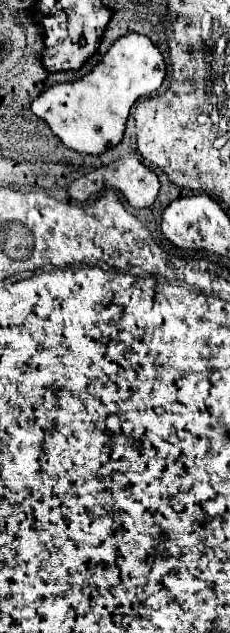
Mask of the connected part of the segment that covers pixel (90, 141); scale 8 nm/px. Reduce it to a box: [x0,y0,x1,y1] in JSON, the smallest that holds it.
[31,33,165,155]

